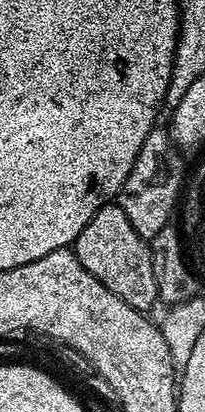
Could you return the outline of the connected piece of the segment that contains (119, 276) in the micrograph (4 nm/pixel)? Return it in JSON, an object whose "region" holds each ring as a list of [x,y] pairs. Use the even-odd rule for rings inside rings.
{"region":[[[116,203],[100,207],[92,219],[88,219],[88,227],[80,231],[73,243],[72,251],[80,259],[80,263],[112,295],[120,295],[124,303],[134,309],[149,310],[149,305],[159,300],[155,276],[152,275],[152,259],[149,244],[140,235],[136,235],[136,227],[128,223],[128,215]]]}

